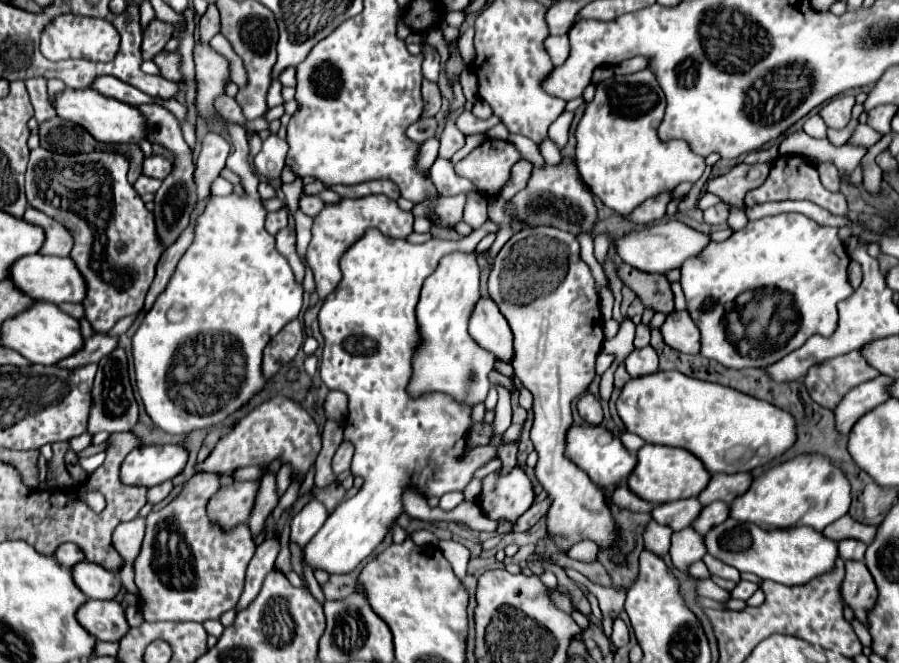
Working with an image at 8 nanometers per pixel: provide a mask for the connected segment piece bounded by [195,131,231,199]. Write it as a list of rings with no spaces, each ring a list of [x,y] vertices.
[[[207,133],[203,139],[203,149],[199,153],[197,165],[195,165],[195,179],[197,179],[197,195],[199,199],[205,199],[209,193],[209,185],[215,177],[219,177],[221,169],[225,167],[225,159],[229,155],[229,141],[221,133]]]

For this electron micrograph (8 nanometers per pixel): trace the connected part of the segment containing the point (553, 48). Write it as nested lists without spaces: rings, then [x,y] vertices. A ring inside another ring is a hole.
[[[563,35],[563,37],[547,37],[545,39],[545,51],[549,53],[553,65],[561,65],[563,59],[567,59],[567,55],[569,55],[569,39],[567,39],[567,35]]]

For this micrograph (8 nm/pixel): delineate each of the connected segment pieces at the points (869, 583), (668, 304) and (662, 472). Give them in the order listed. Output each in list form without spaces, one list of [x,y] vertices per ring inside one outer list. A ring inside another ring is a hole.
[[[845,561],[845,581],[841,585],[845,605],[853,607],[855,617],[867,623],[865,613],[877,601],[877,585],[863,561]]]
[[[619,265],[619,275],[623,283],[637,293],[637,297],[643,301],[647,309],[665,315],[673,311],[673,291],[665,275],[645,273],[627,265]]]
[[[645,445],[637,453],[637,467],[631,473],[627,485],[641,499],[653,505],[661,505],[679,499],[699,497],[699,491],[707,487],[707,479],[711,479],[711,473],[689,451],[677,447],[665,447],[665,445]]]

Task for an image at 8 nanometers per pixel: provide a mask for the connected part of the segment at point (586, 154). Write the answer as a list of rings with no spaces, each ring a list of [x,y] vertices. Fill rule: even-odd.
[[[645,69],[631,75],[615,75],[597,85],[595,97],[591,103],[585,105],[583,117],[575,129],[575,139],[577,139],[575,159],[583,181],[607,207],[615,209],[621,215],[629,215],[643,201],[657,197],[663,191],[675,189],[679,183],[695,183],[705,171],[705,159],[701,155],[695,155],[685,141],[659,141],[657,127],[661,123],[663,111],[665,111],[665,95],[659,89],[659,83],[655,81],[651,71]]]

